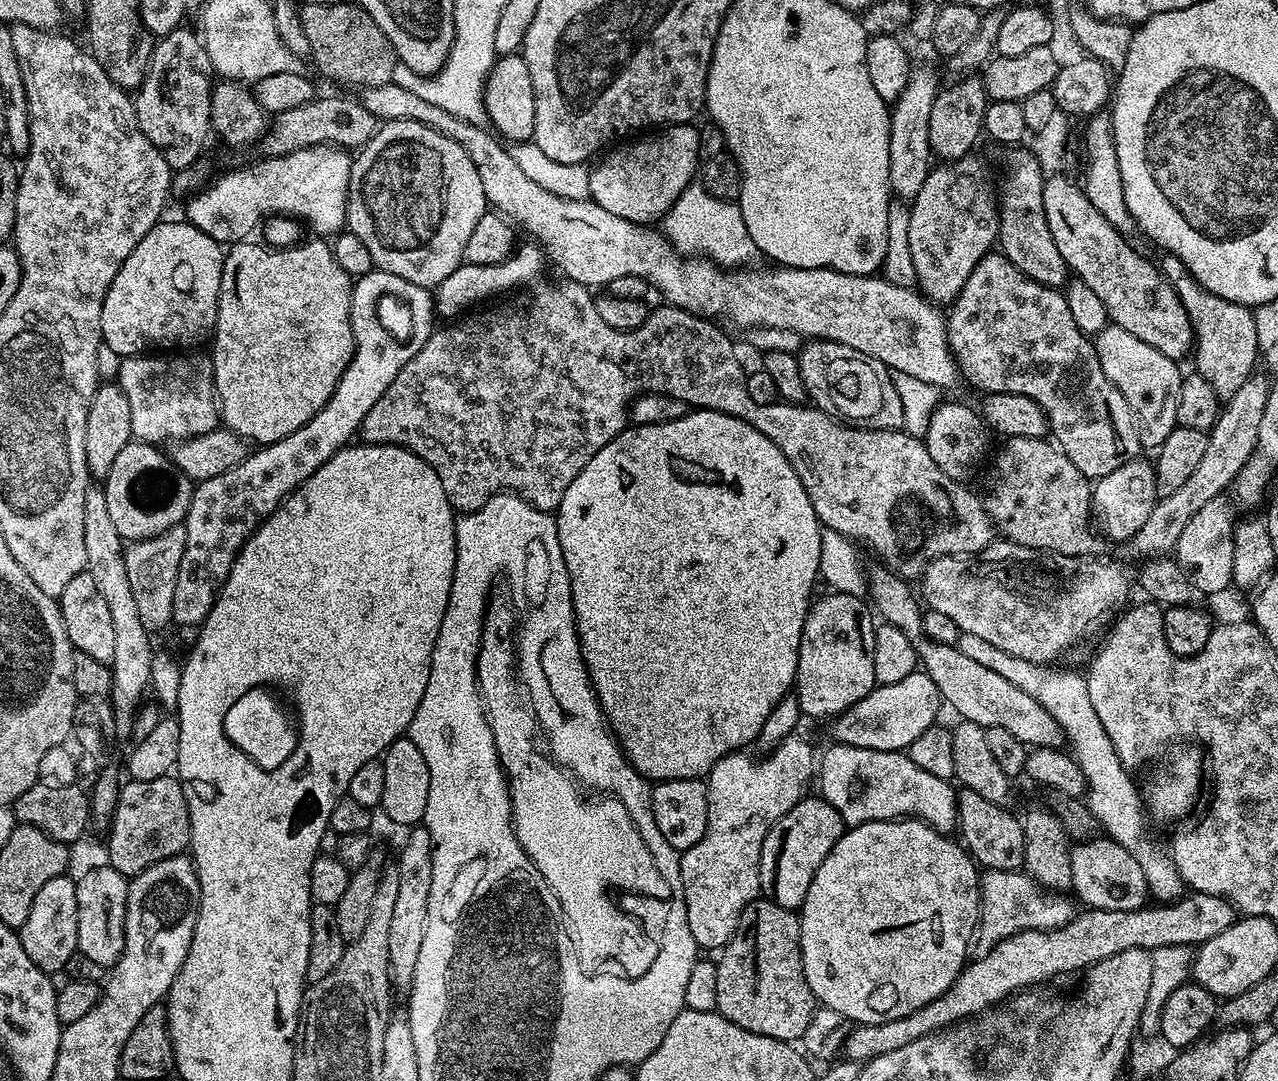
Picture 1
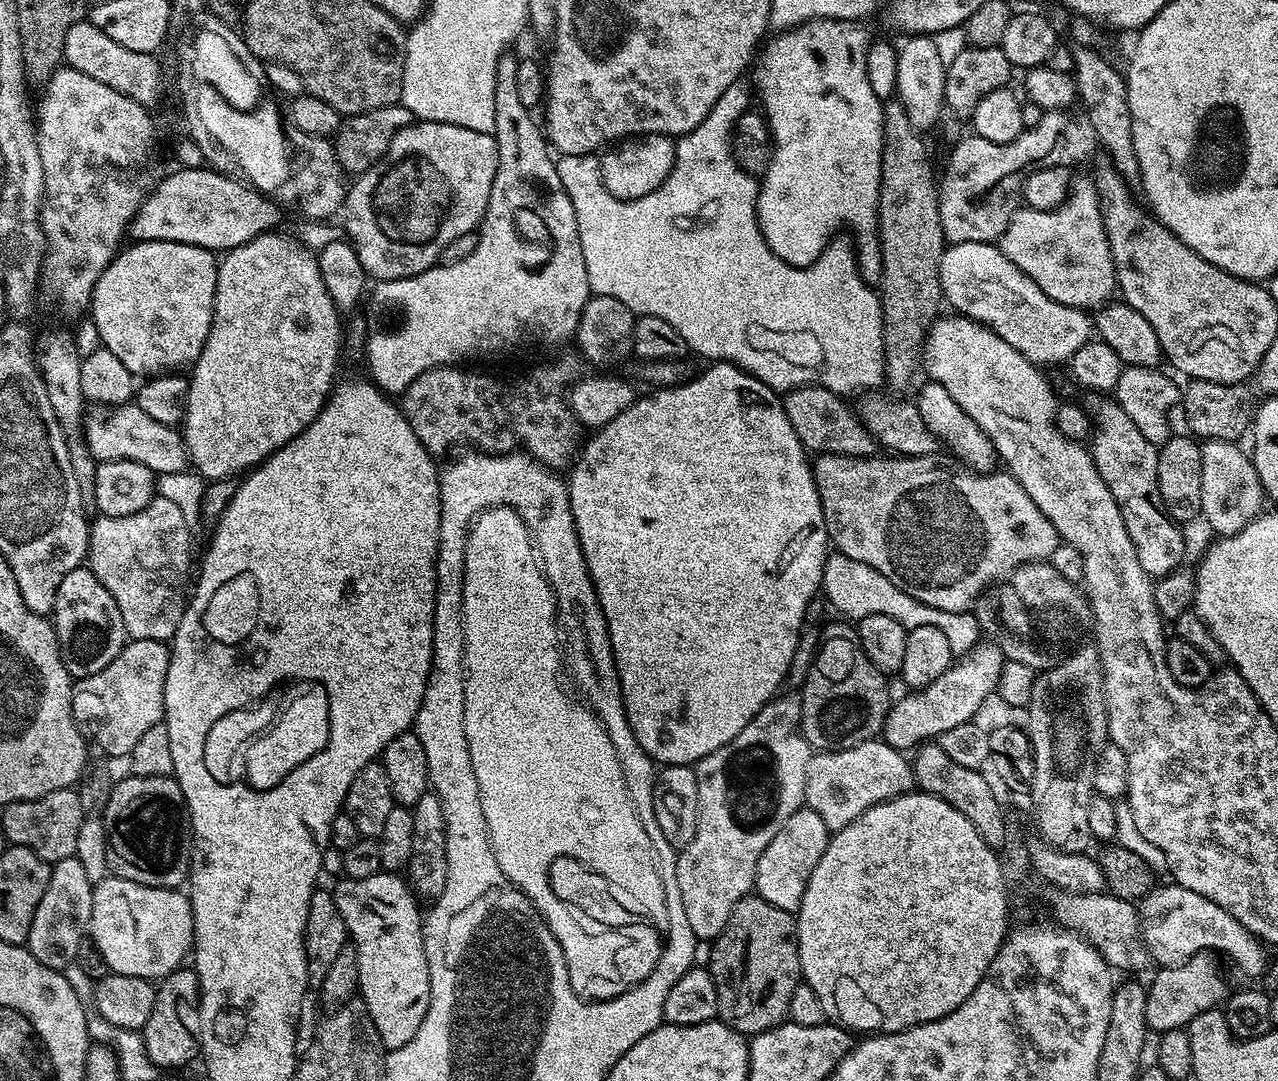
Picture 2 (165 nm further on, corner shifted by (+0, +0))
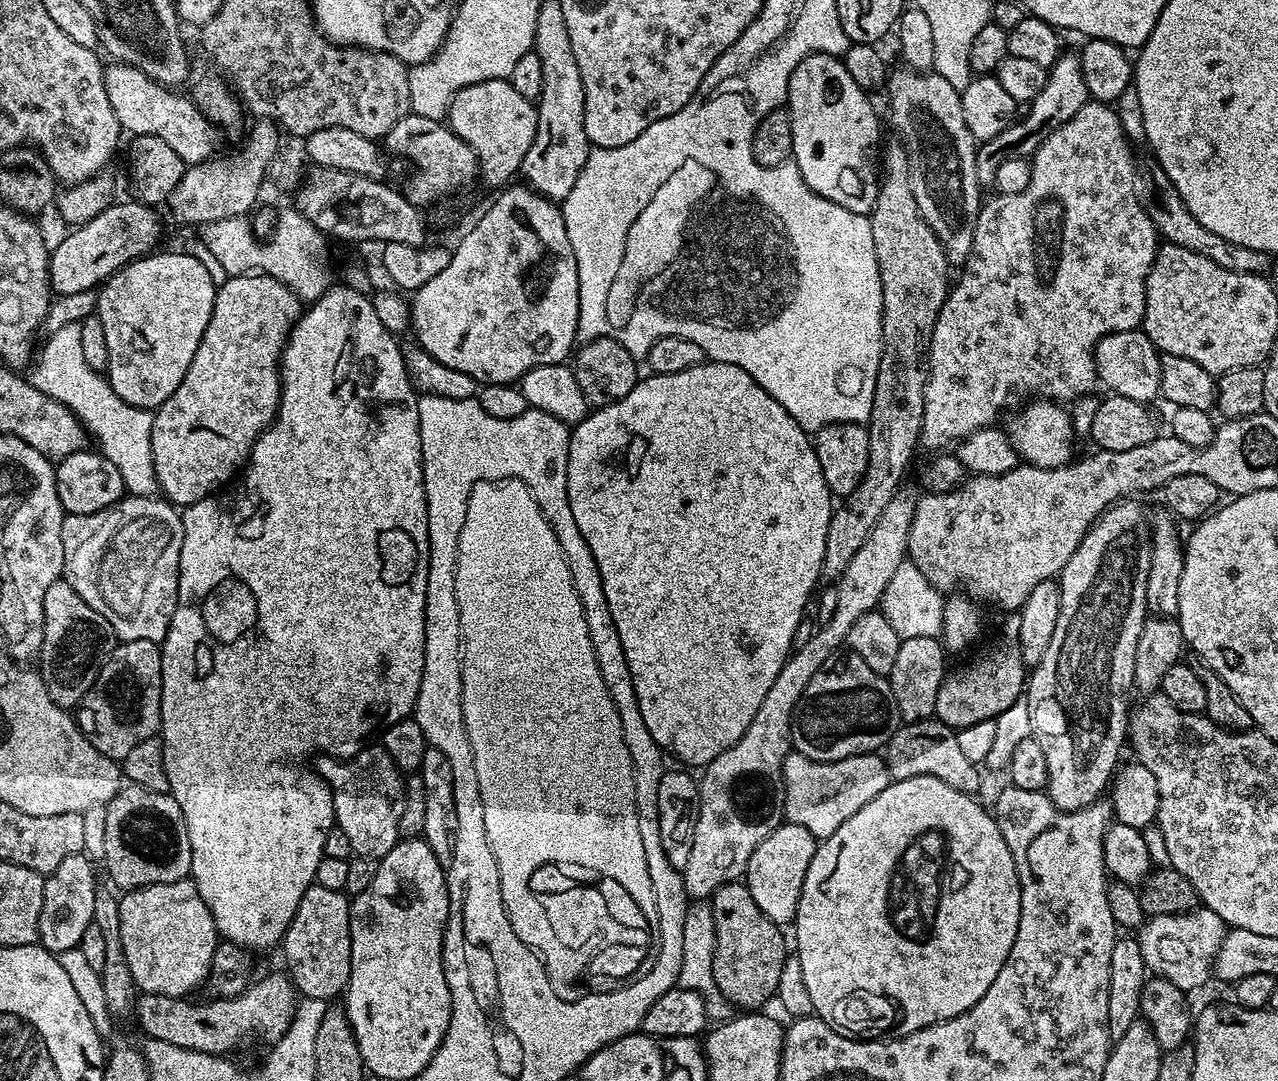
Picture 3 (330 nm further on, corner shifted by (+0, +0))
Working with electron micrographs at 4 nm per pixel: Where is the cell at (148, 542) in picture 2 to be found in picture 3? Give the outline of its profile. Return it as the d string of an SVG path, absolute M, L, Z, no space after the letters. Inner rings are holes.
M125 495L117 504L94 514L65 515L62 522L64 576L78 598L98 610L121 641L145 640L163 645L178 602L178 574L182 558L184 521L167 499L156 496Z

